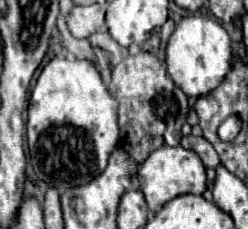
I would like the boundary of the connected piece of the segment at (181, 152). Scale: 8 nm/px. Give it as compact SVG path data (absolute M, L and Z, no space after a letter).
M161 146L157 150L153 150L149 154L149 158L141 164L137 180L139 180L139 188L145 194L147 206L153 212L159 212L163 208L163 204L167 204L171 198L181 196L181 194L189 194L193 190L193 178L197 174L197 194L203 194L207 184L205 184L205 166L201 162L201 158L193 152L193 150L185 150L183 146Z

